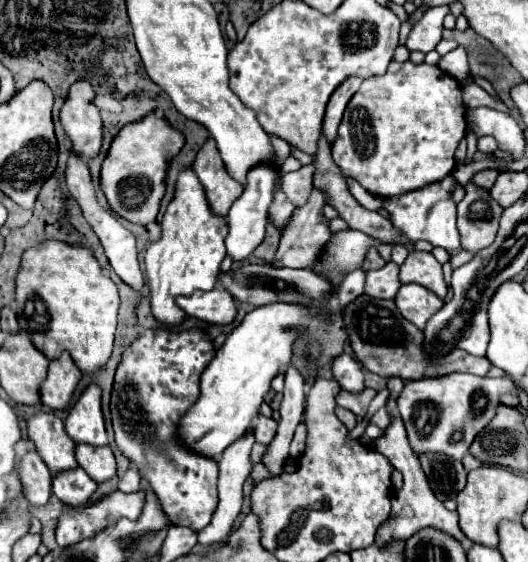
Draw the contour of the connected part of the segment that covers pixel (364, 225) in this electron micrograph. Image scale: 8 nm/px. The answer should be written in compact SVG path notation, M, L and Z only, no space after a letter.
M321 133L321 137L319 137L319 141L317 141L317 153L313 155L313 167L315 167L315 171L313 171L313 187L315 187L315 189L321 189L321 193L325 193L327 205L331 205L333 209L337 209L339 217L345 219L351 229L363 231L363 233L367 233L367 235L379 239L381 243L401 243L401 245L405 245L407 249L413 249L411 243L409 243L405 237L399 235L399 231L391 225L391 221L389 221L387 217L379 215L377 211L369 211L369 209L361 207L361 205L357 203L357 199L349 193L347 183L345 183L345 177L341 175L339 167L335 165L335 161L331 161L331 147L329 147L329 141L325 139L323 133Z

